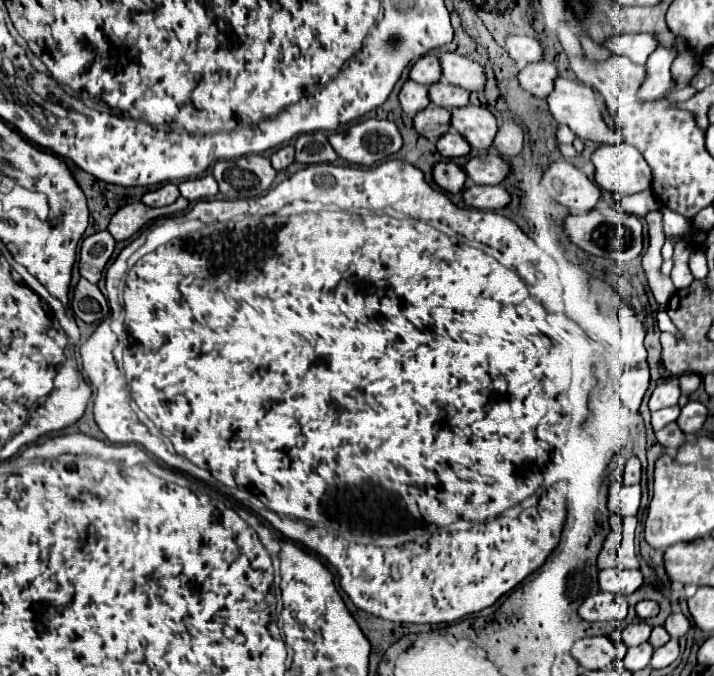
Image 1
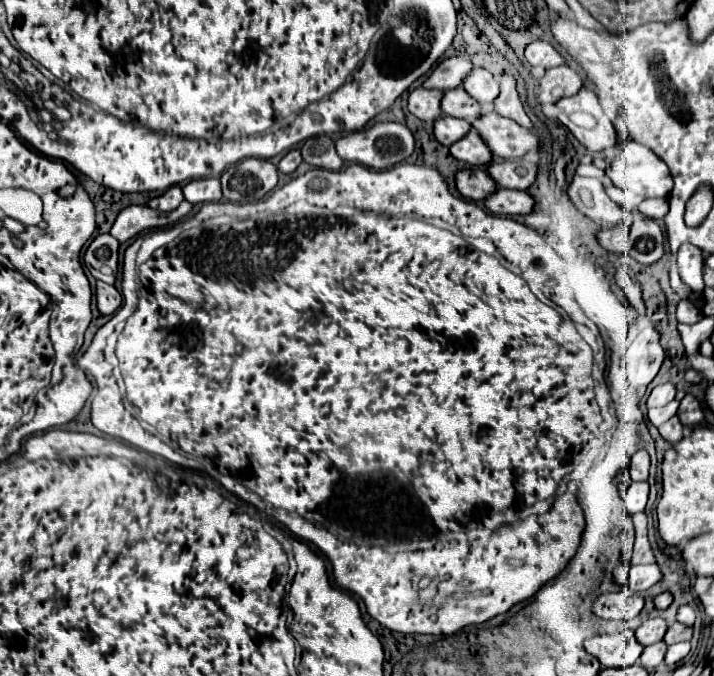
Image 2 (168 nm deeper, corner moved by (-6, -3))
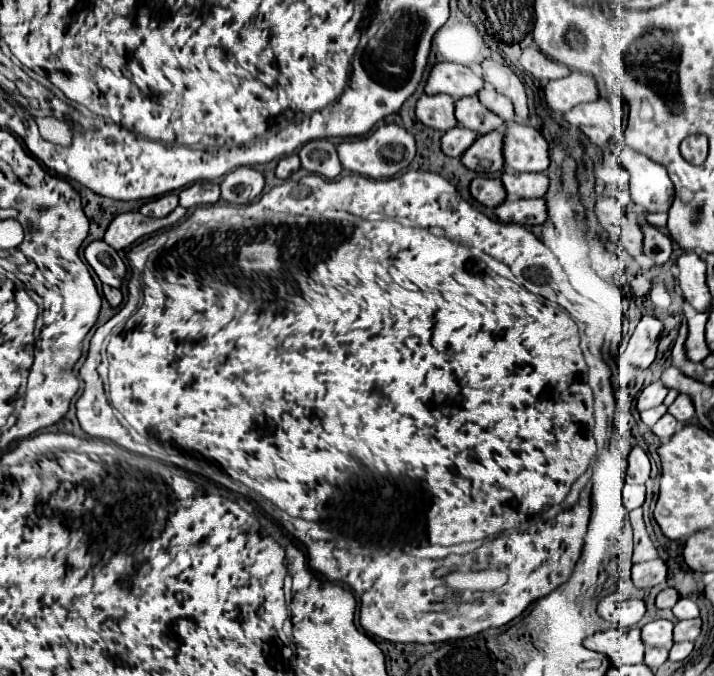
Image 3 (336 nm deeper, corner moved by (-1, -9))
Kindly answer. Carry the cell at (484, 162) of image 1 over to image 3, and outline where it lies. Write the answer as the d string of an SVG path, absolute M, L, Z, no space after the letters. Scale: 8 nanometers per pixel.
M502 173L502 185L510 197L544 197L548 177L544 173Z

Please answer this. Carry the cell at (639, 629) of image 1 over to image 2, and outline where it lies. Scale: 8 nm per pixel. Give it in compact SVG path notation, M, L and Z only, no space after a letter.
M657 617L657 619L647 619L647 621L643 621L643 625L635 631L635 637L637 637L637 641L641 643L641 645L653 645L653 643L657 643L657 641L661 641L663 639L663 635L665 635L665 631L667 631L667 621L665 619L661 619L661 617Z

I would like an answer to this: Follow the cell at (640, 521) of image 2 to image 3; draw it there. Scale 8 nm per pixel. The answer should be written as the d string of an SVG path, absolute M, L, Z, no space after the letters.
M642 509L630 511L630 523L632 523L632 529L634 529L634 557L632 557L632 563L642 563L642 561L656 559L658 553L656 553L656 547L646 533L646 525L644 525L644 519L642 519Z

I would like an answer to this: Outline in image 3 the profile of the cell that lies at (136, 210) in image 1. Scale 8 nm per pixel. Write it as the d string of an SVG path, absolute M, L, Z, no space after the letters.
M180 205L164 219L144 217L142 213L120 213L108 225L104 241L110 247L114 247L116 251L120 251L120 249L132 245L134 241L138 241L140 237L146 237L150 233L156 233L160 229L176 225L184 215L186 215L186 209L180 207Z

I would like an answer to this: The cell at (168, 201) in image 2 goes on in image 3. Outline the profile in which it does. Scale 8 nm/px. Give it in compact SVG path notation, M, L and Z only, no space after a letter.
M168 193L164 197L158 197L154 201L148 201L140 207L140 213L146 217L166 217L168 213L172 213L178 207L178 195L176 193Z

